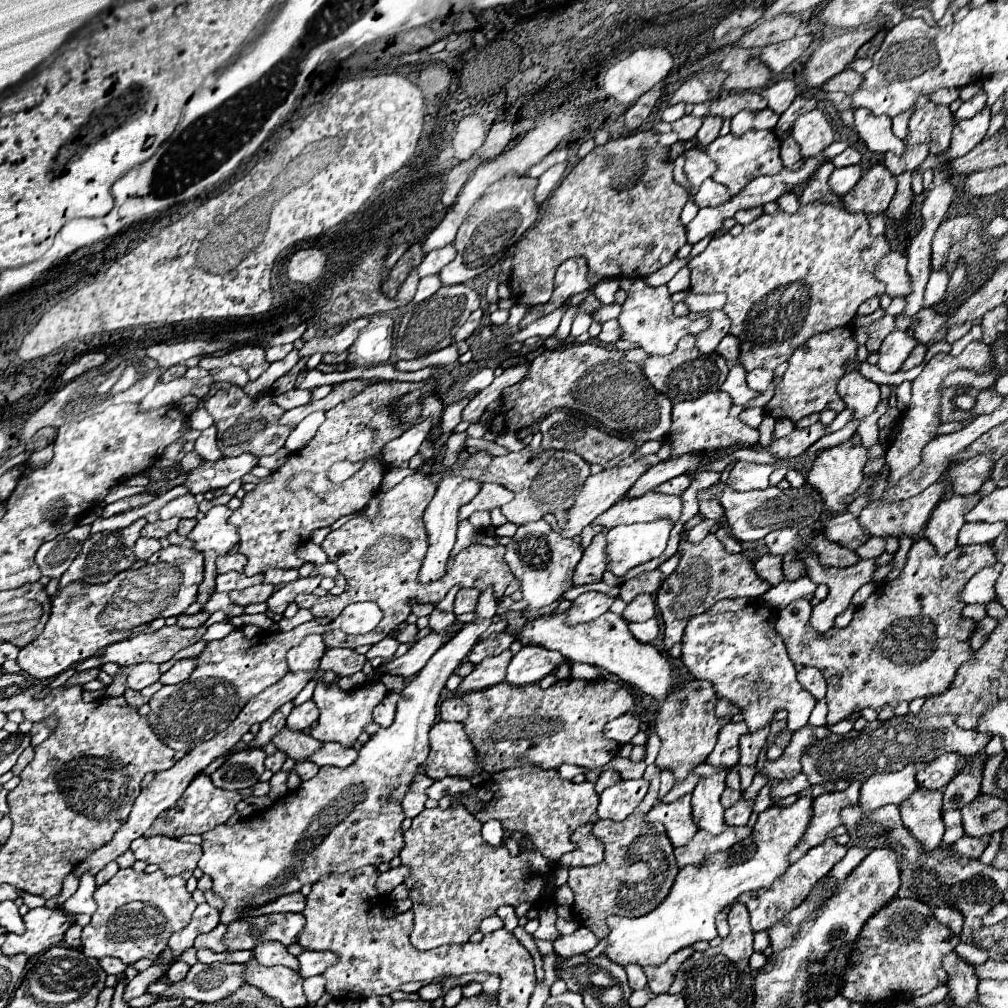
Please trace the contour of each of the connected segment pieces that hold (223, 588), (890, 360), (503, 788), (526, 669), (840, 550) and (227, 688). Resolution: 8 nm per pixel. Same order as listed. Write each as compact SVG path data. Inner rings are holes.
M228 572L228 574L218 574L216 576L216 590L218 592L230 592L230 590L244 590L254 584L262 584L264 574L256 576L244 576L242 572Z
M892 332L886 336L886 340L880 346L880 360L878 360L878 368L886 374L894 374L902 368L904 360L908 358L908 354L912 352L912 348L918 342L914 338L908 338L906 332Z
M522 764L520 768L492 774L488 782L476 788L476 800L466 794L456 794L452 802L464 804L480 822L496 818L502 822L504 830L520 830L522 834L528 834L542 854L550 860L558 860L562 854L574 850L570 836L596 812L598 794L592 782L576 784L572 780L562 780L558 770L542 770Z
M522 646L522 650L512 658L506 668L506 682L514 686L540 682L546 674L554 672L558 664L566 662L566 658L558 652L544 650L542 646Z
M818 534L814 538L814 552L818 554L822 564L830 564L830 566L838 566L838 568L846 568L846 566L860 562L860 556L856 554L856 550L834 544L834 542L826 540L826 536L822 536L822 534Z
M310 620L290 632L260 632L256 638L246 640L242 636L242 630L234 630L226 638L210 642L206 646L208 652L212 650L210 656L206 656L206 650L202 652L200 662L188 682L162 686L150 698L150 728L172 750L192 750L198 742L210 740L218 732L222 732L250 698L288 674L286 654L290 648L298 646L308 634L324 636L330 630L332 626L322 626L316 620Z

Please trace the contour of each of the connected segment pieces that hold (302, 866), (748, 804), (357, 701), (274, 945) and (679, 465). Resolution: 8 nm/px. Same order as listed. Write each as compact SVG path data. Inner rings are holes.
M484 590L478 598L476 606L476 622L466 624L450 642L438 650L428 664L418 672L418 676L400 692L396 720L390 728L380 728L362 748L358 760L348 768L336 768L336 766L322 766L320 772L312 778L302 782L296 790L288 792L280 800L276 800L270 808L256 812L248 818L240 818L234 826L218 826L210 832L206 832L204 844L202 844L202 858L198 862L198 868L208 874L214 882L212 892L222 898L224 908L220 912L222 924L232 924L240 918L248 918L248 912L280 898L286 894L300 892L304 884L314 884L322 876L328 874L348 874L352 870L358 870L362 866L380 866L382 862L390 862L396 858L404 846L402 838L402 820L404 808L402 798L410 790L410 784L416 774L426 774L428 766L428 752L430 752L430 740L428 734L432 726L436 724L438 716L438 698L440 692L454 672L454 668L470 654L472 646L478 642L480 634L490 626L494 614L496 614L498 602L492 596L492 590Z
M740 798L734 806L730 806L726 812L724 812L724 818L728 822L728 826L744 826L752 814L752 808L754 808L754 802L756 800L744 800Z
M380 680L370 682L368 686L364 684L360 688L352 688L352 690L342 690L336 682L334 684L318 682L314 688L312 700L320 708L320 718L318 718L318 726L310 732L310 736L314 736L320 742L340 742L342 746L352 748L358 736L364 732L364 728L372 722L372 710L376 704L382 702L386 692L388 690Z
M260 942L252 952L262 966L282 964L282 966L288 966L292 970L298 970L298 960L280 942Z
M682 456L682 458L672 458L672 460L664 460L656 466L652 466L646 474L642 474L642 478L638 478L638 482L624 494L624 498L638 498L650 490L656 490L656 486L664 484L666 480L680 476L686 472L686 466L694 466L694 458L690 456Z

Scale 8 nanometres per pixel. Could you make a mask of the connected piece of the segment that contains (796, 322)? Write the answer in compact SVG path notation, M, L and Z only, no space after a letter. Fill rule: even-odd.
M810 202L802 204L796 214L784 210L778 214L764 212L752 224L744 226L738 236L730 236L728 232L714 236L708 248L690 262L690 288L696 294L724 292L728 296L722 310L732 320L730 334L740 342L738 364L746 372L754 368L774 370L808 338L850 324L862 302L884 294L884 286L874 278L872 270L886 250L890 250L890 244L884 236L870 236L864 212L852 214L844 206Z

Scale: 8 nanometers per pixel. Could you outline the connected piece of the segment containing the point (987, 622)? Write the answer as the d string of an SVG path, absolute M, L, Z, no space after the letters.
M986 616L986 618L982 618L982 620L976 622L976 628L974 628L974 634L972 634L972 640L970 640L970 644L972 644L974 650L980 650L980 646L992 634L992 630L996 628L996 624L998 622L994 618L990 618L990 616Z

